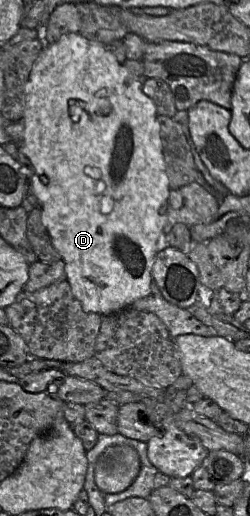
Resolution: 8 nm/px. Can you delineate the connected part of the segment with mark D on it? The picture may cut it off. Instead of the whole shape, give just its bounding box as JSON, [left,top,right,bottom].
[16,34,178,316]

